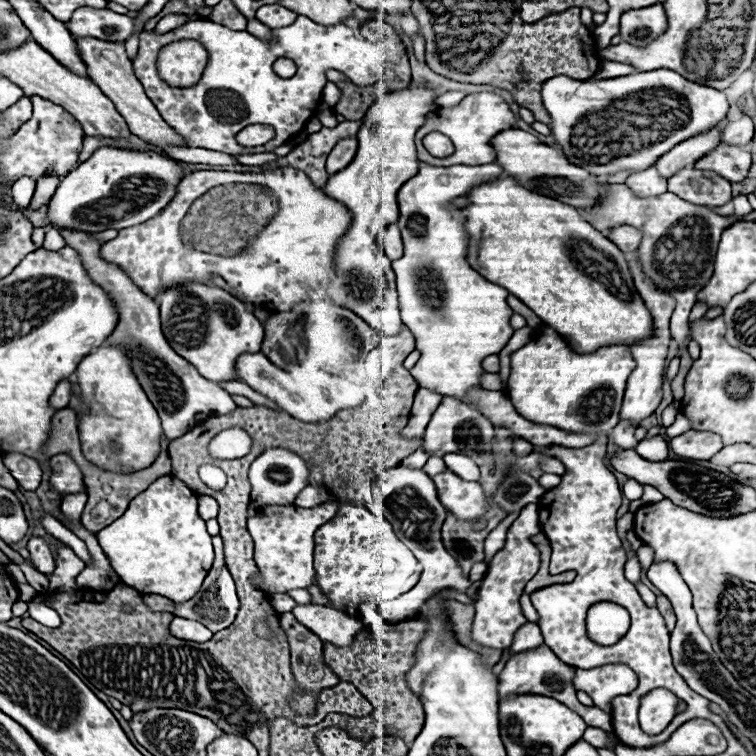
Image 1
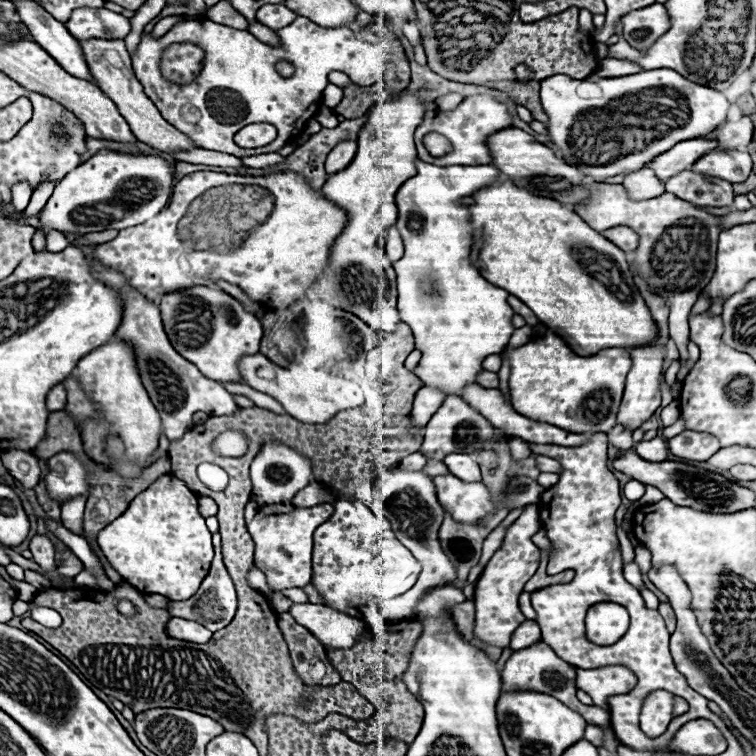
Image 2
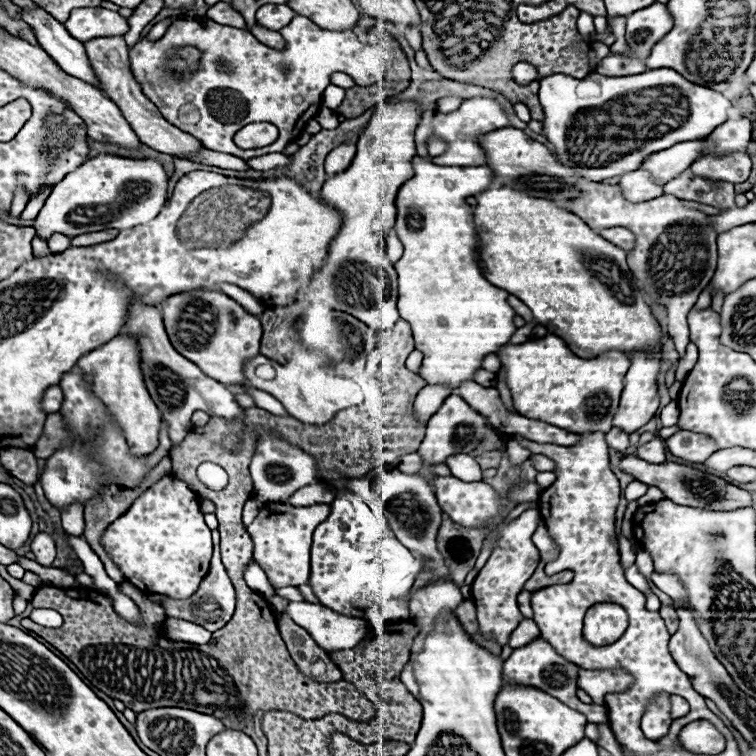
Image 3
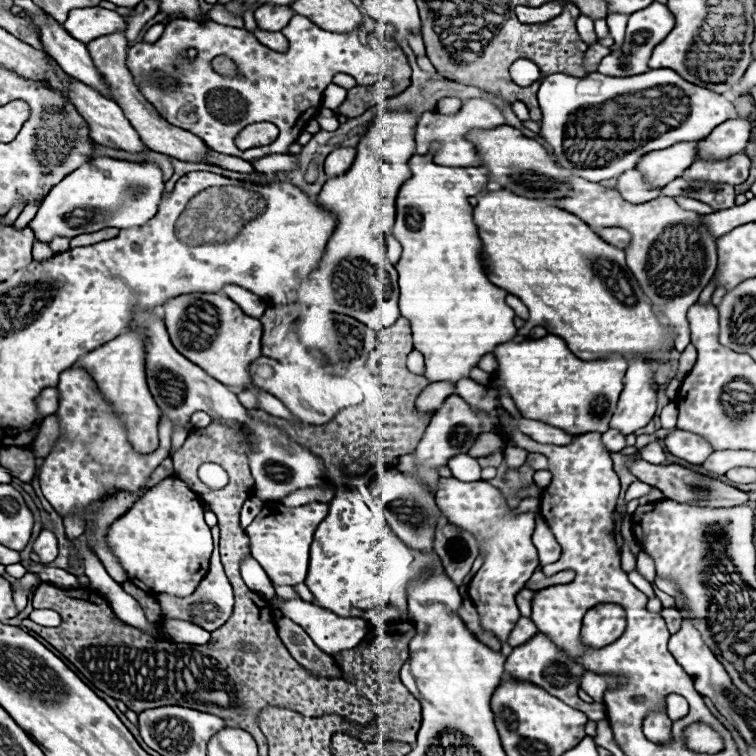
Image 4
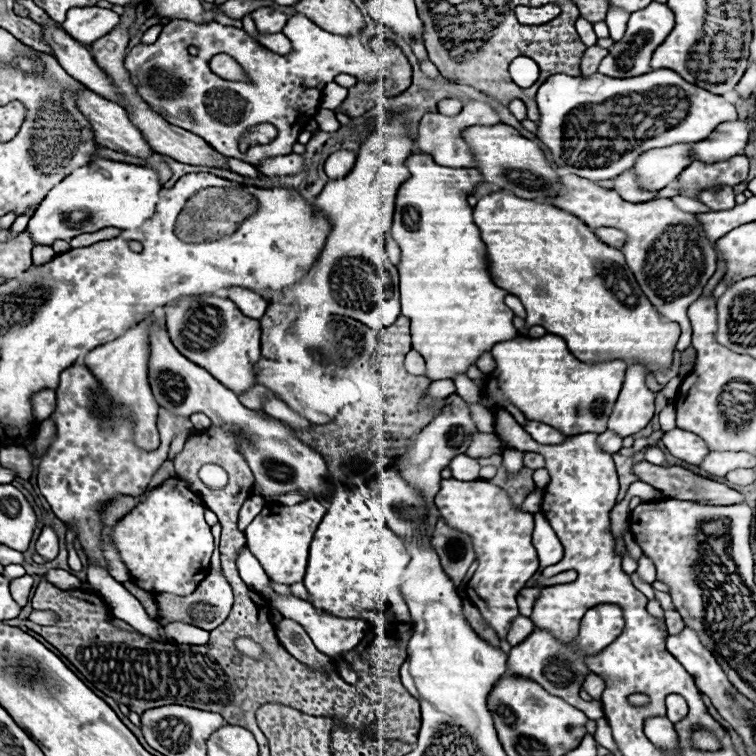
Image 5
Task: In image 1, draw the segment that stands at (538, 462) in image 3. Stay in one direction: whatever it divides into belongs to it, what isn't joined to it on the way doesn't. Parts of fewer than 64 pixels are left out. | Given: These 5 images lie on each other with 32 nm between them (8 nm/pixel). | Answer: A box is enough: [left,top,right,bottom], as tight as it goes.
[540,458,566,476]

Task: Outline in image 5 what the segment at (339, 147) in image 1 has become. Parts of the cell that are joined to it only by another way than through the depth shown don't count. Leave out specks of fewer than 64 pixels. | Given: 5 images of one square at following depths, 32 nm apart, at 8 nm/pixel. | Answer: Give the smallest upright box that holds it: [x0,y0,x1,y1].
[324,150,356,180]

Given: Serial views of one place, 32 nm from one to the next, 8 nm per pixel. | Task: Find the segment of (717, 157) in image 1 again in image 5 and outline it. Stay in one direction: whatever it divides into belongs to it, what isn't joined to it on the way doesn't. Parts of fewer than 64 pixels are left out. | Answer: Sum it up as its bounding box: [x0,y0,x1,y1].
[678,154,748,198]

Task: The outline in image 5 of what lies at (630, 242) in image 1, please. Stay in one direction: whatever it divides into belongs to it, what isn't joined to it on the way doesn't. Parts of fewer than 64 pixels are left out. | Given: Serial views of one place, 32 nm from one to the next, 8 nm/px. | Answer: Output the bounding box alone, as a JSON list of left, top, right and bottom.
[596,228,626,248]

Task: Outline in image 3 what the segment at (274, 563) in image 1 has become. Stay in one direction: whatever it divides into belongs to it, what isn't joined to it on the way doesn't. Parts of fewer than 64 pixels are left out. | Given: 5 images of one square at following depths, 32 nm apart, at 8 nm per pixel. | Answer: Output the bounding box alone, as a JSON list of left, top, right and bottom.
[246,504,330,588]

